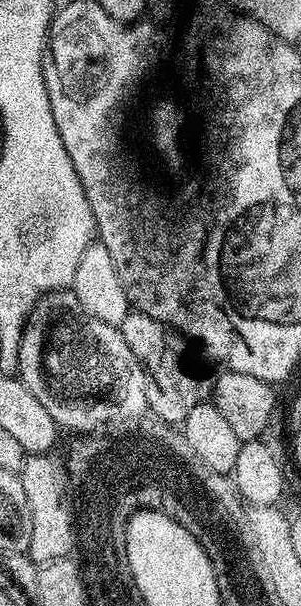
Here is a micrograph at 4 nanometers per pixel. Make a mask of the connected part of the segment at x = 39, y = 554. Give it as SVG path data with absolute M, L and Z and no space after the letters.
M50 454L32 455L25 460L19 476L25 491L26 509L30 513L30 545L27 550L29 557L39 560L49 559L55 555L66 554L71 551L73 541L72 525L67 519L66 508L63 507L67 494L64 485L67 466L60 459L53 459Z

